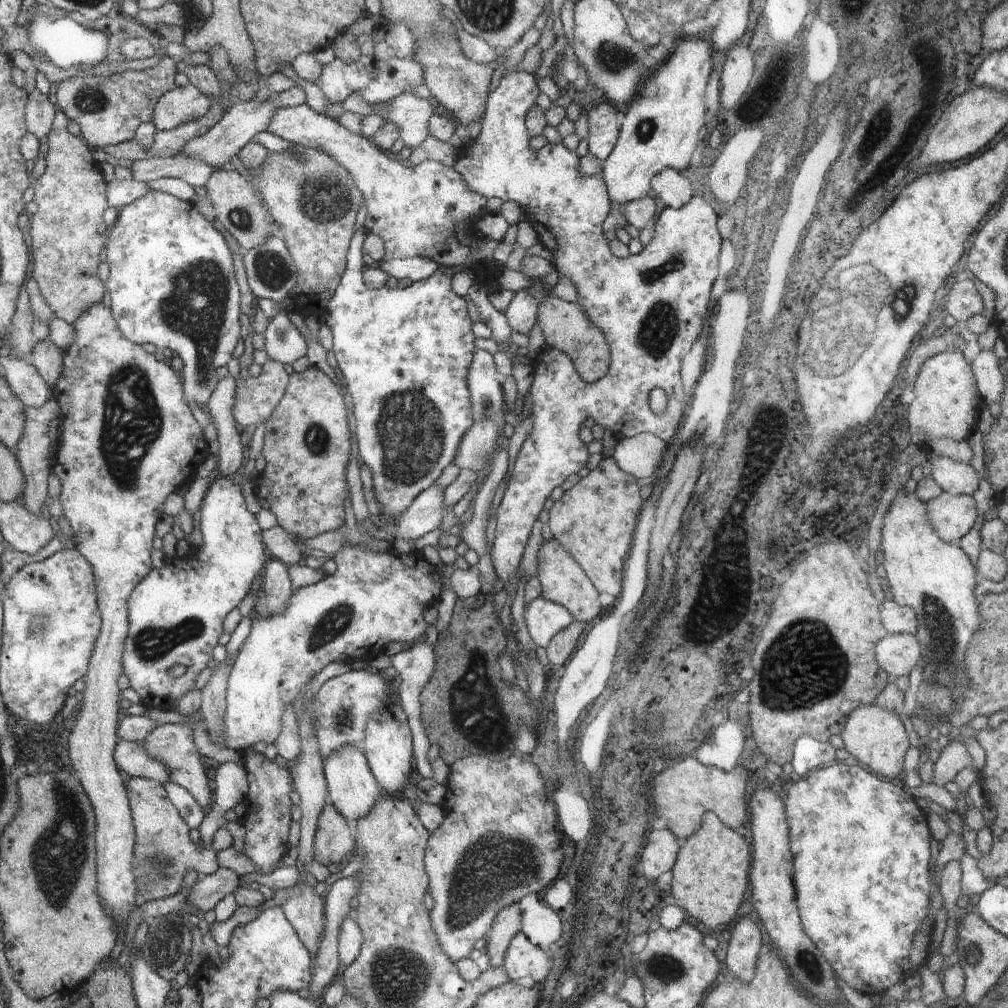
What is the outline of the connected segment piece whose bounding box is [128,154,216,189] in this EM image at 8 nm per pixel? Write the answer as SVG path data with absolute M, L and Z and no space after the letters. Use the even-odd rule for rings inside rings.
M180 154L173 157L152 157L145 161L132 161L128 169L132 174L130 180L148 183L156 178L181 178L194 189L205 186L207 178L216 171L207 164L187 159Z

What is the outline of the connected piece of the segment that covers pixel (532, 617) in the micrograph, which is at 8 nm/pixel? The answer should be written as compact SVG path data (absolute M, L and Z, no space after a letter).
M542 595L525 604L522 630L528 632L536 646L546 648L551 636L566 628L574 618L564 606Z

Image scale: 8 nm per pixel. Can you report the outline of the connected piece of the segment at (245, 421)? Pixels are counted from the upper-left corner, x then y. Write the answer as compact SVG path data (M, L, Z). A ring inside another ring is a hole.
M272 360L262 366L260 376L237 379L233 415L239 426L266 422L284 396L288 383L282 364Z

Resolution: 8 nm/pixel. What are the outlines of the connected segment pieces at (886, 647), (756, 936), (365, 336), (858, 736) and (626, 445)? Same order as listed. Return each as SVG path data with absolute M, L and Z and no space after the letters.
M888 633L875 646L875 657L891 678L910 674L922 656L922 644L913 634Z
M742 917L742 920L738 920L734 925L732 940L728 944L726 966L729 974L732 972L742 982L754 978L758 955L765 949L761 936L758 924L750 918Z
M362 226L352 238L347 254L347 265L342 273L340 284L336 287L331 296L328 306L327 325L334 333L334 356L337 366L342 371L347 383L347 390L350 392L354 403L354 416L356 417L356 438L359 448L359 456L370 470L372 470L372 484L375 490L377 502L381 508L384 522L393 523L412 504L412 501L423 490L426 490L442 474L442 470L452 464L456 455L457 446L461 436L473 425L473 416L470 410L470 391L467 387L468 369L471 365L473 354L477 347L474 345L474 333L472 333L472 321L468 317L468 298L459 297L452 288L451 280L455 273L452 267L438 267L438 270L426 280L413 282L411 286L401 289L382 287L369 289L363 281L363 258L362 245L367 237L365 228Z
M874 704L858 707L849 714L841 737L851 754L851 761L860 760L864 766L868 766L868 771L876 772L881 778L896 778L904 770L904 756L911 745L904 724L893 713Z
M652 433L619 438L613 459L616 464L635 479L654 476L663 460L668 444Z

